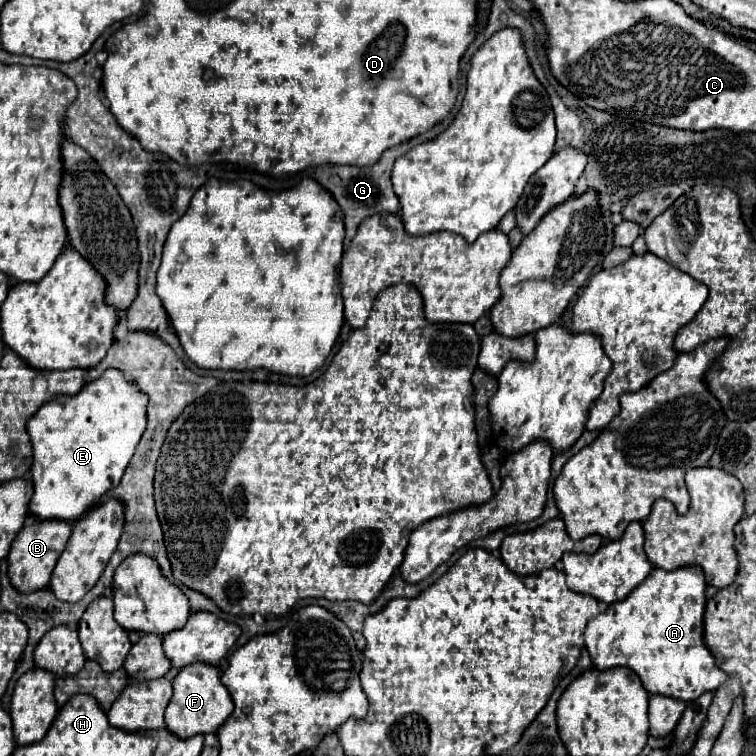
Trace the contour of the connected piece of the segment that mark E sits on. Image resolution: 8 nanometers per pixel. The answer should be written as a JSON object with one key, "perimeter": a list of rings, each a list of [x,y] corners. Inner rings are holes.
{"perimeter":[[[107,368],[101,378],[85,384],[73,396],[59,394],[57,398],[45,402],[27,422],[27,432],[33,444],[31,480],[35,486],[29,512],[41,520],[57,518],[71,522],[77,520],[91,504],[95,504],[109,488],[117,486],[147,428],[147,404],[147,394],[141,392],[135,382],[125,380],[117,368]]]}

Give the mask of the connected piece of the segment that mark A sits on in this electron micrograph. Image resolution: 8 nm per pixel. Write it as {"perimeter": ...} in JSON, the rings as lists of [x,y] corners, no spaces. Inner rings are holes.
{"perimeter":[[[681,566],[677,570],[653,568],[647,580],[639,584],[625,600],[611,604],[605,612],[597,614],[589,622],[585,630],[585,644],[591,654],[593,666],[597,670],[607,670],[615,666],[631,668],[639,674],[649,694],[663,694],[679,698],[683,702],[695,700],[703,692],[717,690],[727,680],[727,674],[717,666],[715,656],[703,640],[703,616],[707,606],[705,590],[707,582],[701,566]]]}

